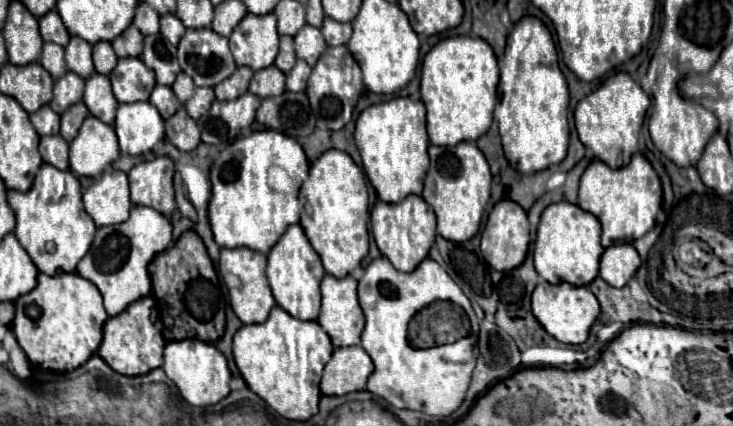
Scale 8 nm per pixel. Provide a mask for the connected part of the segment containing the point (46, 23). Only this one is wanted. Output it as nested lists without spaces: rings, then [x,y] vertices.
[[[51,10],[39,18],[39,28],[41,28],[41,36],[45,42],[55,42],[55,44],[65,46],[67,40],[71,38],[59,12],[55,12],[55,10]]]

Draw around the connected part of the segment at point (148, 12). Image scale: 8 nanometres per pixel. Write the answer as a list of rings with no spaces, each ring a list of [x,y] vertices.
[[[139,2],[137,4],[137,12],[133,18],[133,24],[147,36],[147,34],[155,34],[159,32],[159,14],[147,4],[147,2]]]

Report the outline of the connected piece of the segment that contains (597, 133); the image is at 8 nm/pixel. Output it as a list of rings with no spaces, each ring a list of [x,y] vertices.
[[[617,72],[609,76],[595,92],[579,100],[575,108],[575,128],[579,140],[609,168],[623,168],[637,152],[637,134],[643,126],[647,108],[649,96],[643,92],[643,88],[627,72]]]

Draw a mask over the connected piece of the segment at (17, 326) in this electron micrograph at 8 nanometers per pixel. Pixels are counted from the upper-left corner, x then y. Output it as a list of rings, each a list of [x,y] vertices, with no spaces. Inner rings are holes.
[[[59,270],[55,276],[39,274],[37,286],[15,300],[13,334],[33,364],[67,372],[87,362],[99,348],[107,312],[101,292],[79,274]]]

